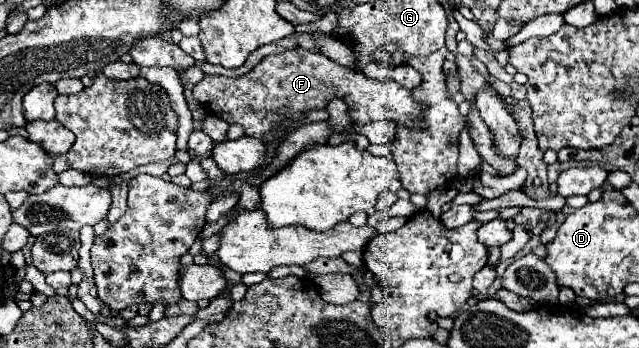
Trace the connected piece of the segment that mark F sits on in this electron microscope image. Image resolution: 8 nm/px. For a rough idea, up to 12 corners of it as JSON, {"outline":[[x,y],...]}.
{"outline":[[300,46],[240,78],[204,76],[208,114],[274,142],[284,120],[348,104],[356,124],[422,124],[426,104]]}

